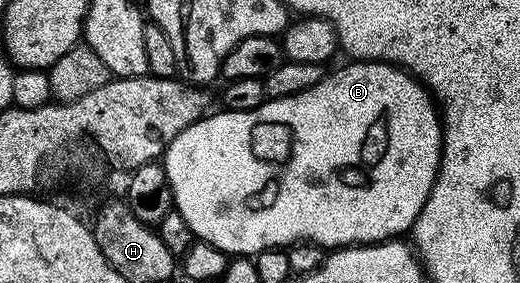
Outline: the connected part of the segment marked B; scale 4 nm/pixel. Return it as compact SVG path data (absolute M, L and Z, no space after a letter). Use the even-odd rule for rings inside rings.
M364 60L362 62L347 63L351 64L345 65L344 68L337 69L332 76L331 73L324 75L323 80L321 82L317 82L317 86L313 86L301 94L293 94L289 98L281 98L280 100L268 98L263 101L263 105L261 105L257 110L249 110L248 112L229 112L226 110L218 110L219 112L212 111L206 118L198 120L195 124L191 124L186 130L184 130L184 132L177 134L177 138L173 138L173 142L167 148L165 153L167 177L171 183L171 191L175 194L175 208L181 214L181 218L185 218L185 222L191 228L191 233L194 236L200 240L204 240L206 244L213 245L214 248L221 249L222 252L234 254L239 258L251 258L260 252L267 251L269 248L282 249L284 246L290 246L300 242L320 244L320 246L325 250L338 250L348 246L358 246L361 244L381 244L385 240L393 240L402 237L404 235L402 232L410 233L412 229L414 229L415 219L421 214L421 210L425 206L425 202L433 190L435 176L439 173L439 159L443 153L443 125L441 123L441 113L430 91L424 88L410 72L394 64L388 64L377 60Z

